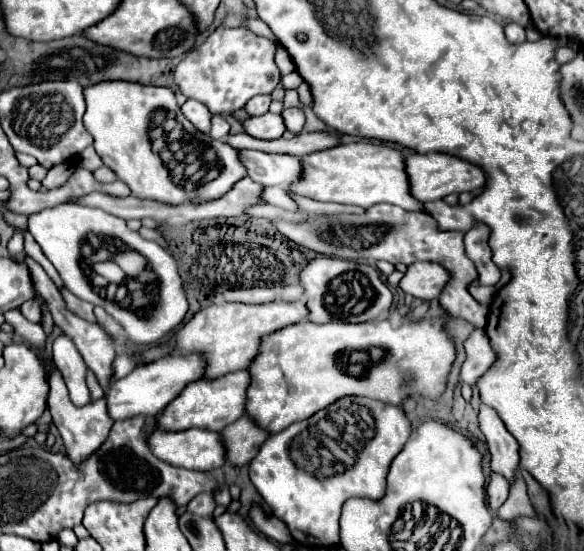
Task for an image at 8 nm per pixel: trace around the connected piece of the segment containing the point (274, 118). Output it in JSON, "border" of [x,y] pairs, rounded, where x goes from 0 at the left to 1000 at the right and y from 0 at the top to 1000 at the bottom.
{"border":[[[464,203],[437,211],[437,214],[423,214],[416,221],[416,232],[433,250],[447,250],[447,254],[474,254],[491,236],[485,214],[478,207],[464,207]]]}

